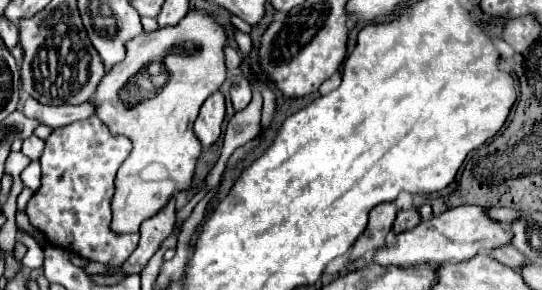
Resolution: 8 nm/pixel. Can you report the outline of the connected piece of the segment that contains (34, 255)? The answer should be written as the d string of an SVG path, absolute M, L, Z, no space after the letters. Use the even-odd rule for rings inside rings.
M27 234L18 238L18 242L22 242L22 244L28 248L26 256L22 258L22 264L24 264L26 268L30 268L30 270L38 268L38 264L42 264L42 262L44 262L44 250L42 250L42 248L32 240L32 237Z

